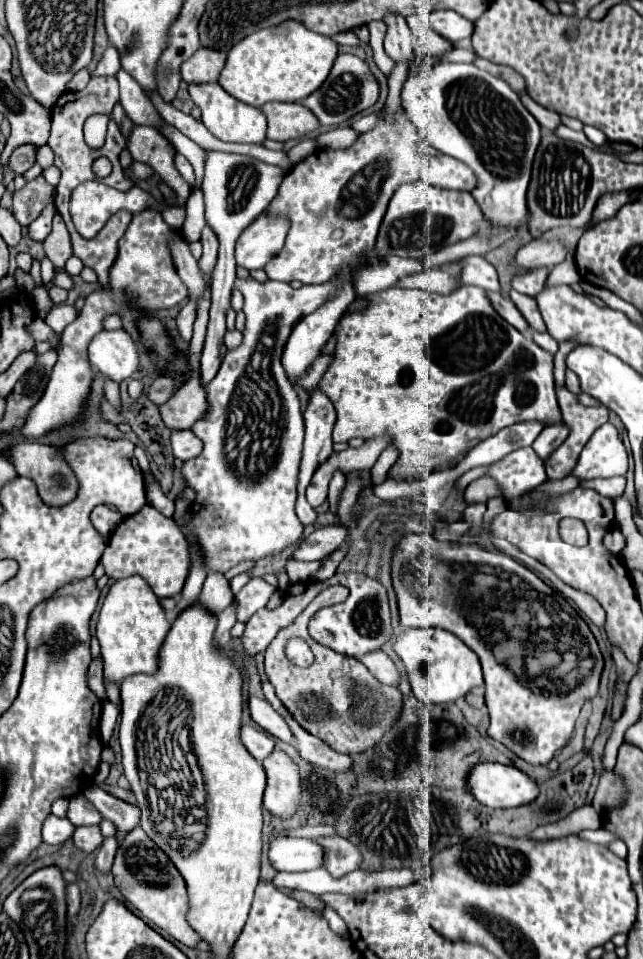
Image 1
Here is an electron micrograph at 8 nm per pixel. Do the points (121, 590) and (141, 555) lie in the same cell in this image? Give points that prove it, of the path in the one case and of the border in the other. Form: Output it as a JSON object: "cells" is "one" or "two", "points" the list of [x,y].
{"cells":"two","points":[[116,580],[131,577],[132,575],[140,575],[150,584],[154,593],[161,600]]}

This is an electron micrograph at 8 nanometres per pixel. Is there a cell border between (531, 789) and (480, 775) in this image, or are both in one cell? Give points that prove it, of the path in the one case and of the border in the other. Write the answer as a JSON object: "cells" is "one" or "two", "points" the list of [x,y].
{"cells":"one","points":[[490,788]]}

